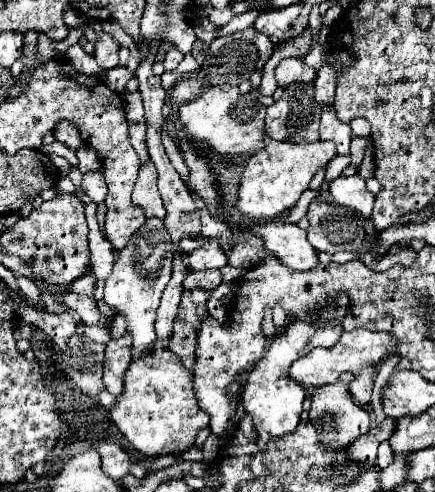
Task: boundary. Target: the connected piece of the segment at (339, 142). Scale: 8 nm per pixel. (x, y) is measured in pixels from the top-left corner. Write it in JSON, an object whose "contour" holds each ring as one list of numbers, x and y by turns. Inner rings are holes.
{"contour":[[330,104,322,106,320,138,322,140,332,140,336,144,338,154,348,154,350,152,350,126,336,118,336,112]]}

